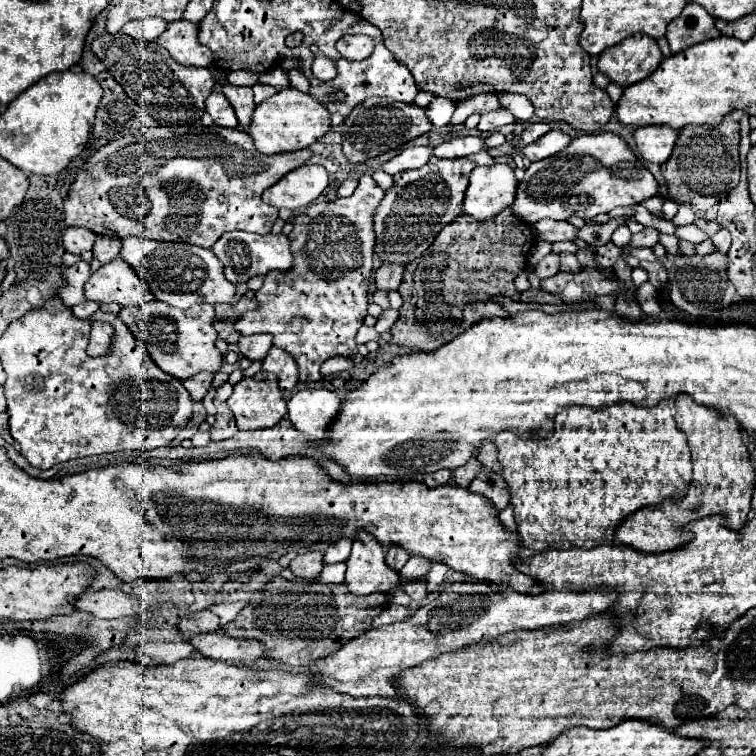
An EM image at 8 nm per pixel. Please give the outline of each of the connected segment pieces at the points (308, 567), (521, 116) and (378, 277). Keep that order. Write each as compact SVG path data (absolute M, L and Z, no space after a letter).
M307 551L299 553L291 563L289 569L299 579L315 579L323 569L323 553L321 551Z
M499 93L501 107L509 109L517 121L531 121L533 119L533 107L531 101L525 95L519 93Z
M383 263L377 273L375 273L375 285L377 289L383 289L383 291L391 291L391 289L397 289L399 283L401 283L401 277L403 277L403 265L389 265L389 263Z

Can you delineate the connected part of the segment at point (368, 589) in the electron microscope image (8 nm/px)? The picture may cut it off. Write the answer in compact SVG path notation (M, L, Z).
M359 531L347 559L347 589L355 595L369 595L375 591L393 593L397 583L399 575L387 567L383 545L367 531Z

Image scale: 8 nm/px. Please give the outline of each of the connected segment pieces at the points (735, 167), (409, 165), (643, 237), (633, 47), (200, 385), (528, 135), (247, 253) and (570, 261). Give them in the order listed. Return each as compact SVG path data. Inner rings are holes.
M725 115L715 127L687 125L679 131L671 157L661 165L671 199L679 205L689 205L695 211L715 207L739 183L739 123Z
M421 145L421 147L409 147L405 151L401 151L397 157L393 157L391 161L383 163L383 171L389 175L407 171L407 169L417 169L423 167L431 155L433 155L433 145Z
M645 227L641 233L635 233L631 239L633 247L653 247L659 241L659 231L655 227Z
M633 35L631 39L605 49L599 55L597 69L609 77L611 83L629 87L631 83L651 75L659 67L661 59L663 55L655 39L649 35Z
M201 371L201 373L193 375L191 379L185 379L185 381L183 381L183 387L185 387L185 389L191 393L193 401L197 401L197 399L203 399L203 397L205 397L207 389L211 387L213 375L215 375L215 373L209 373L209 371Z
M527 123L527 127L525 127L525 131L521 133L521 141L523 141L523 145L529 145L529 143L533 143L533 141L537 141L539 137L543 137L547 131L551 131L551 125L549 123Z
M227 231L219 237L219 241L211 249L219 257L219 261L225 265L225 277L231 283L249 281L251 277L265 275L273 269L287 271L287 267L291 267L291 263L293 263L293 257L289 251L289 239L283 233L255 235L255 233L247 233L247 231Z
M559 253L559 269L561 271L579 271L579 263L573 253Z

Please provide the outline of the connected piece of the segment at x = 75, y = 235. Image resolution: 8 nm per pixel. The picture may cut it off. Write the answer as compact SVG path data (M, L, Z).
M67 227L63 233L63 247L71 253L83 253L91 249L95 243L95 235L89 229L83 227Z

